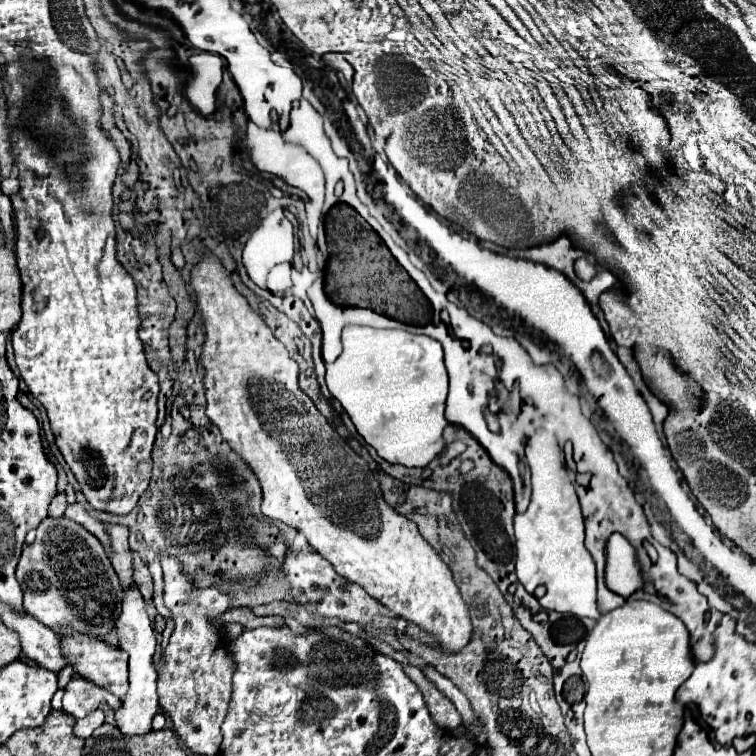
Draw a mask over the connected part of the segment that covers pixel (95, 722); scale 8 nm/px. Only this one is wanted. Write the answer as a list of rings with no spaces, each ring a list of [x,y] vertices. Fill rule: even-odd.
[[[94,710],[92,714],[88,714],[86,718],[82,718],[82,720],[78,720],[76,722],[76,726],[74,726],[74,734],[78,736],[78,738],[90,738],[92,736],[92,732],[98,728],[98,726],[102,726],[104,724],[104,712],[102,710]]]

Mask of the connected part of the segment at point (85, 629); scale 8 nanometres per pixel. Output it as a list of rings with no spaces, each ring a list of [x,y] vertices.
[[[44,518],[36,540],[24,546],[16,578],[24,588],[24,610],[54,632],[72,628],[92,638],[106,636],[120,614],[120,582],[100,540],[84,526],[60,518]]]

